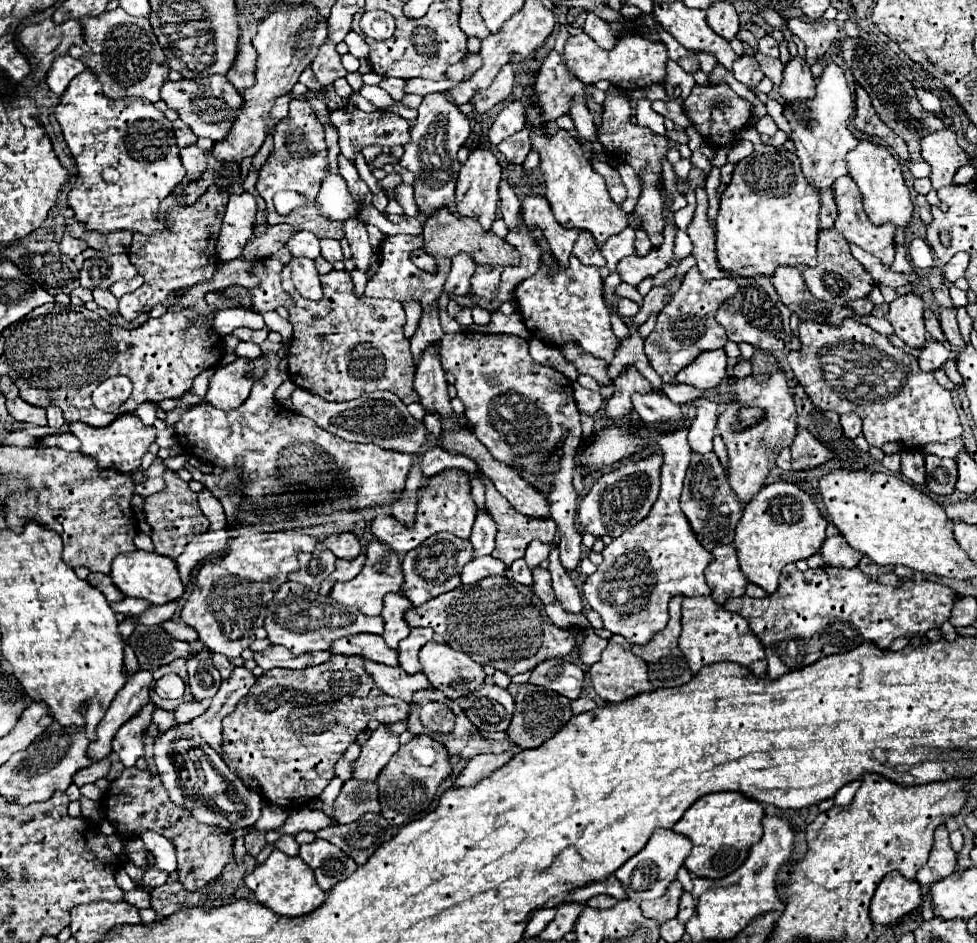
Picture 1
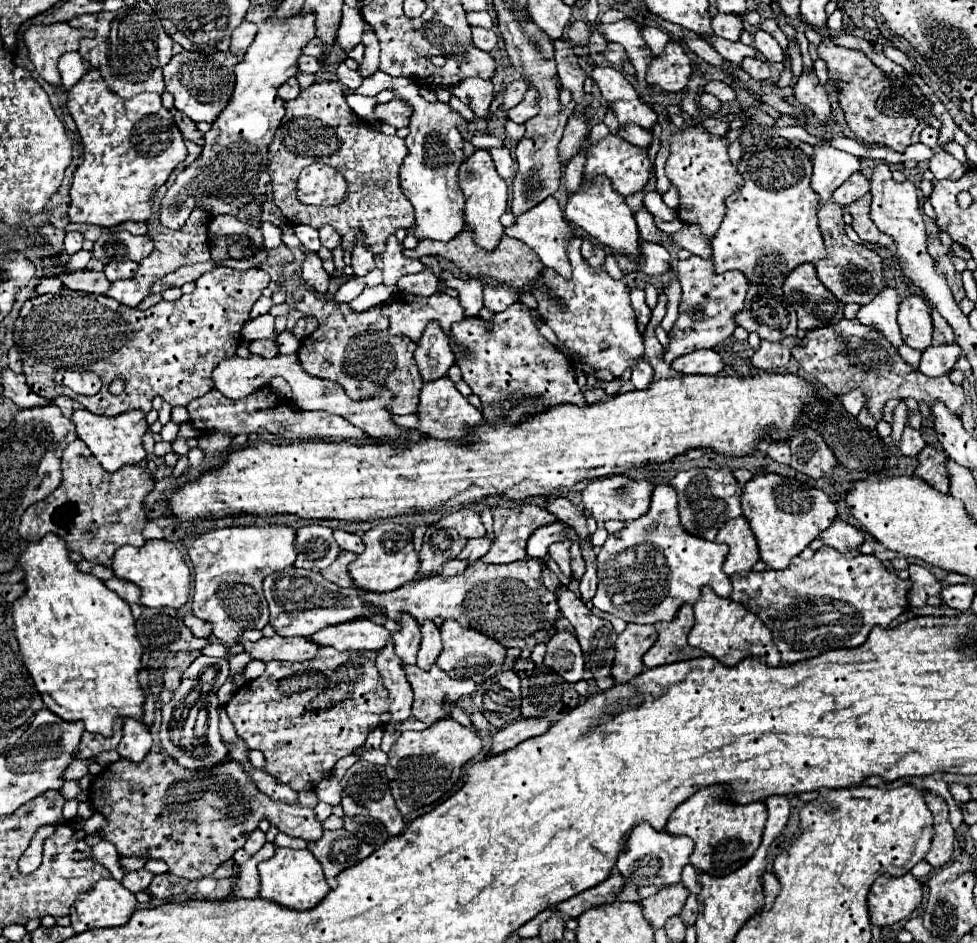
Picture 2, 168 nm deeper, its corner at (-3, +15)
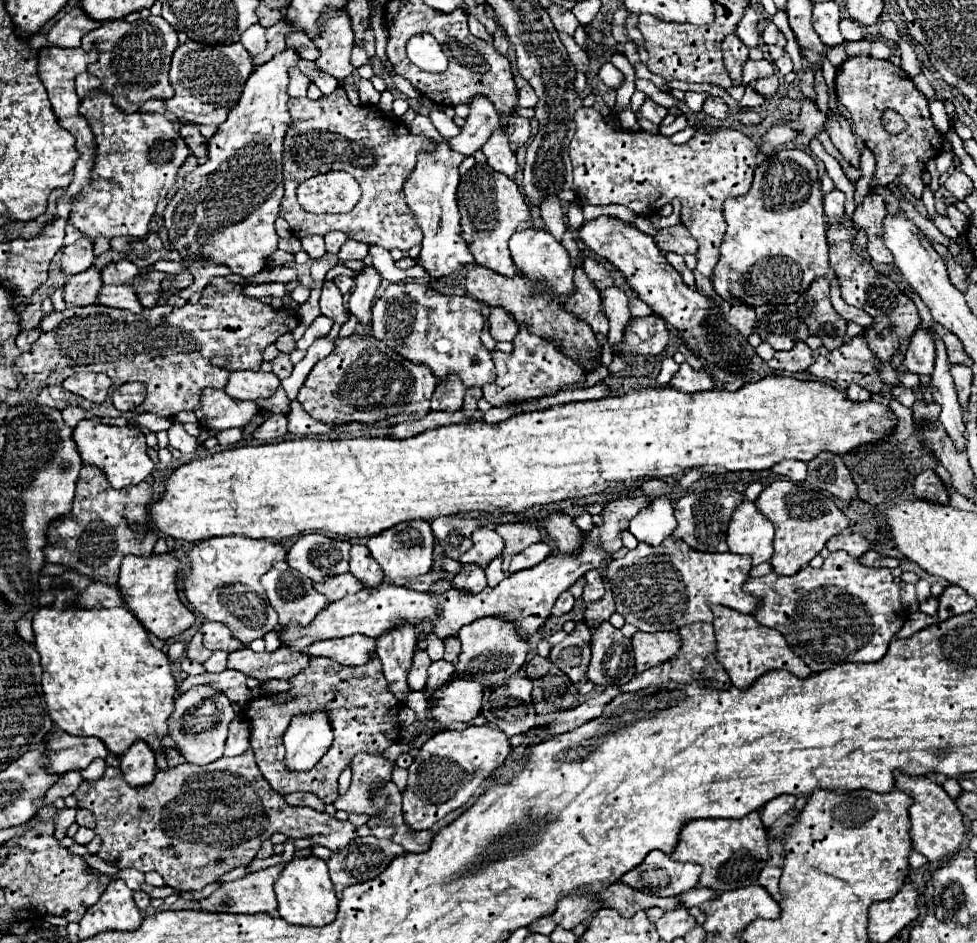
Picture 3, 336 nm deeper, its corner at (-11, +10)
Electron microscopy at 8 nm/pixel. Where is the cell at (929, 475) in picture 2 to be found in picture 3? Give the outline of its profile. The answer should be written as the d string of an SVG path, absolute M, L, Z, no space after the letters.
M924 470L916 476L914 480L914 496L922 498L922 500L932 500L934 504L948 504L948 492L946 486L940 482L940 478L936 476L934 470Z

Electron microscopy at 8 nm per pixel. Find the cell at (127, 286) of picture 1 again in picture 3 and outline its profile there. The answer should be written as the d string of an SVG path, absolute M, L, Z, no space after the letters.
M118 260L106 264L102 270L102 282L104 284L126 284L130 278L138 274L138 266L134 266L130 260Z

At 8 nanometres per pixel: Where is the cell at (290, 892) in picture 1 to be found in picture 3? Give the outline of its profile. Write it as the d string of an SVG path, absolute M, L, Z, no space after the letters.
M316 856L294 858L292 862L288 862L284 872L274 884L274 892L278 896L278 914L290 924L326 926L336 920L338 898L334 894L334 886L328 876L328 866L324 860Z

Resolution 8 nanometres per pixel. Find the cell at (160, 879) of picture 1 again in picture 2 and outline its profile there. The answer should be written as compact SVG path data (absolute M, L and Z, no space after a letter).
M138 869L138 871L128 871L126 875L124 875L124 879L122 879L122 885L126 887L126 889L130 889L132 893L138 893L138 891L142 891L142 889L146 889L148 885L150 885L150 881L152 881L152 873L148 871L148 869Z

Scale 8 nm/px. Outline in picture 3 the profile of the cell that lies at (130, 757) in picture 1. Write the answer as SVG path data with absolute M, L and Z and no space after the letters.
M136 742L120 758L120 768L122 768L124 780L130 786L134 786L134 788L148 786L154 780L154 774L156 774L154 752L146 746L146 742Z

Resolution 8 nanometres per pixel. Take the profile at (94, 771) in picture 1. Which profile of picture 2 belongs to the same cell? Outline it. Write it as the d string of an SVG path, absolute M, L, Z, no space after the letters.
M74 759L64 771L64 779L82 779L88 773L90 763L94 763L94 759Z

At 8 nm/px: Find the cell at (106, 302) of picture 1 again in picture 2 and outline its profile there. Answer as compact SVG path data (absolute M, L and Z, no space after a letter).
M74 271L72 275L62 277L64 287L74 289L74 291L84 291L84 293L106 293L106 289L110 289L110 281L106 279L104 271L96 273L96 271Z

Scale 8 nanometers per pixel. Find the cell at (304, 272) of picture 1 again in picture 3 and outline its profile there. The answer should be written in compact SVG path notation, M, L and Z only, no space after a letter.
M324 282L322 296L320 296L320 308L322 308L324 316L328 316L332 322L336 322L340 326L346 324L350 318L350 312L344 308L342 294L334 282Z

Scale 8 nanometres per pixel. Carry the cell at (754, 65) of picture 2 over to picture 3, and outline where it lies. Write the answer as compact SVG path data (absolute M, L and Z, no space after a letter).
M770 76L770 78L760 78L754 82L754 90L764 96L764 98L772 98L778 90L778 76Z

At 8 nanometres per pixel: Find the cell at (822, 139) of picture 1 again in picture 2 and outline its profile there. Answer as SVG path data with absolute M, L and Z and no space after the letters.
M822 141L814 147L812 165L812 189L818 193L820 201L826 201L838 185L860 169L860 159L832 147L828 141Z

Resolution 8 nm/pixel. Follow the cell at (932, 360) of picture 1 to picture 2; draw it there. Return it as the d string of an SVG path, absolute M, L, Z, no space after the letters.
M950 343L950 345L930 345L928 349L922 351L920 371L924 375L930 375L930 377L946 375L954 367L958 357L960 357L960 347L956 343Z

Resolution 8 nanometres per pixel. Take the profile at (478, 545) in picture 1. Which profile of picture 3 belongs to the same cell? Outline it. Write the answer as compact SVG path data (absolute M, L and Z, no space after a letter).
M464 566L462 572L452 580L456 590L466 590L470 594L478 594L486 588L486 576L480 566Z

